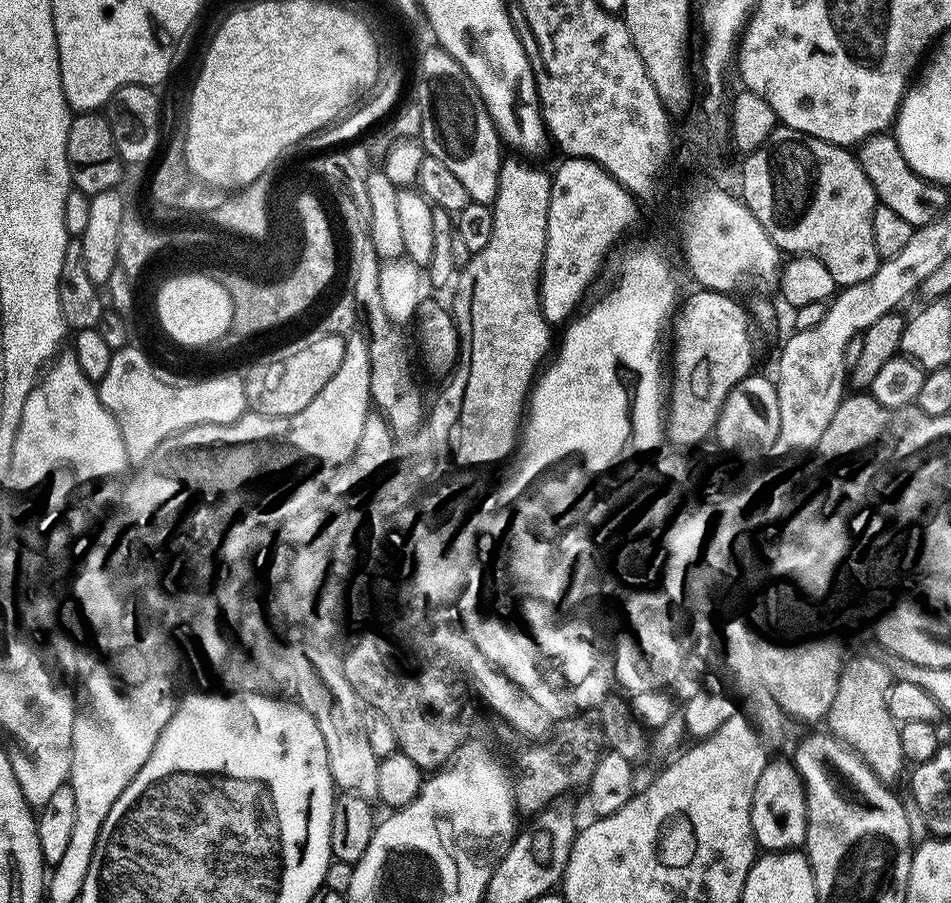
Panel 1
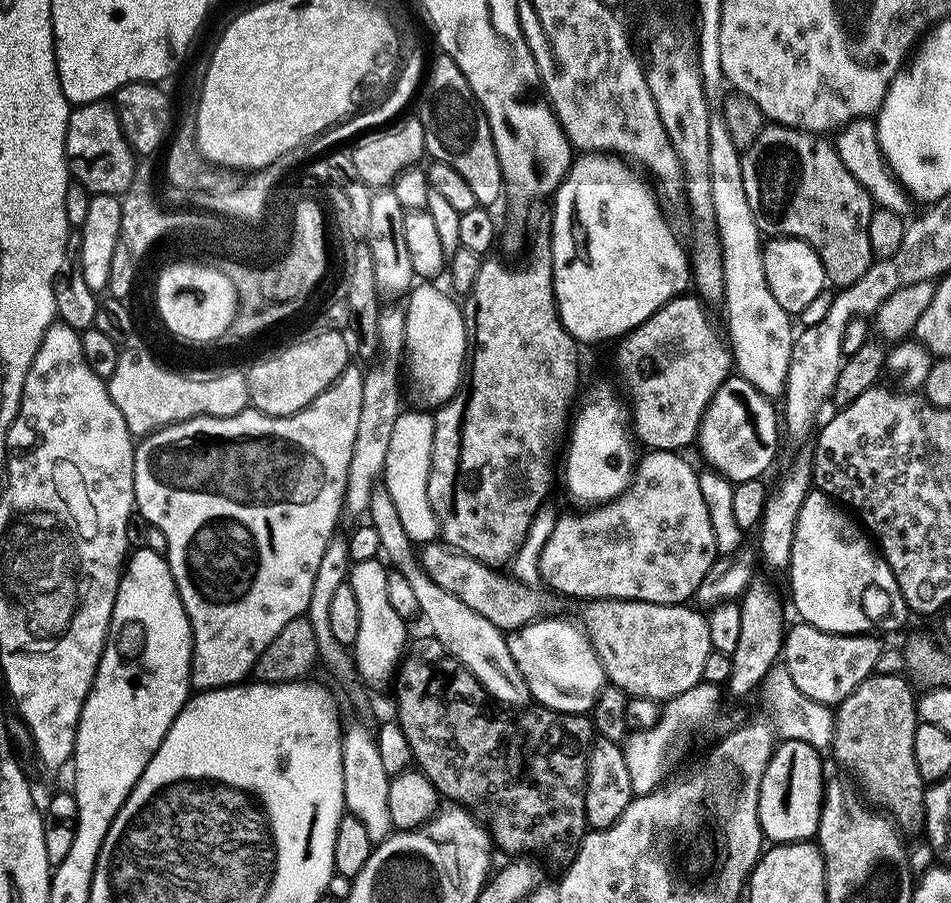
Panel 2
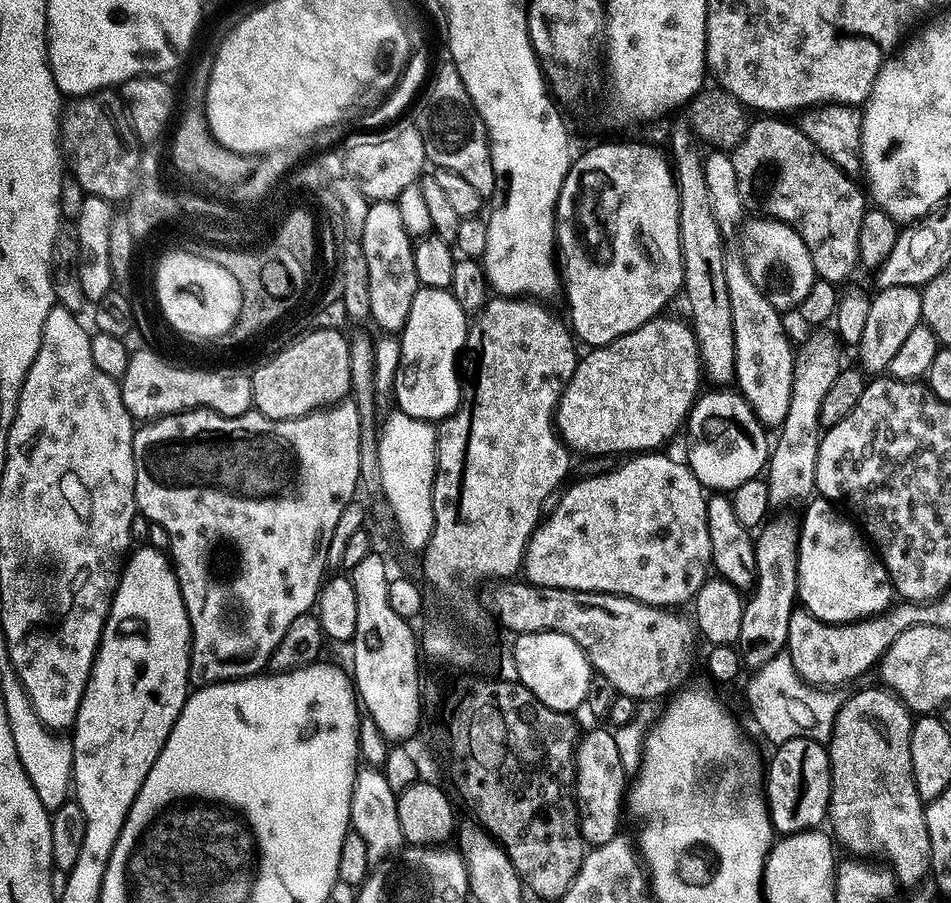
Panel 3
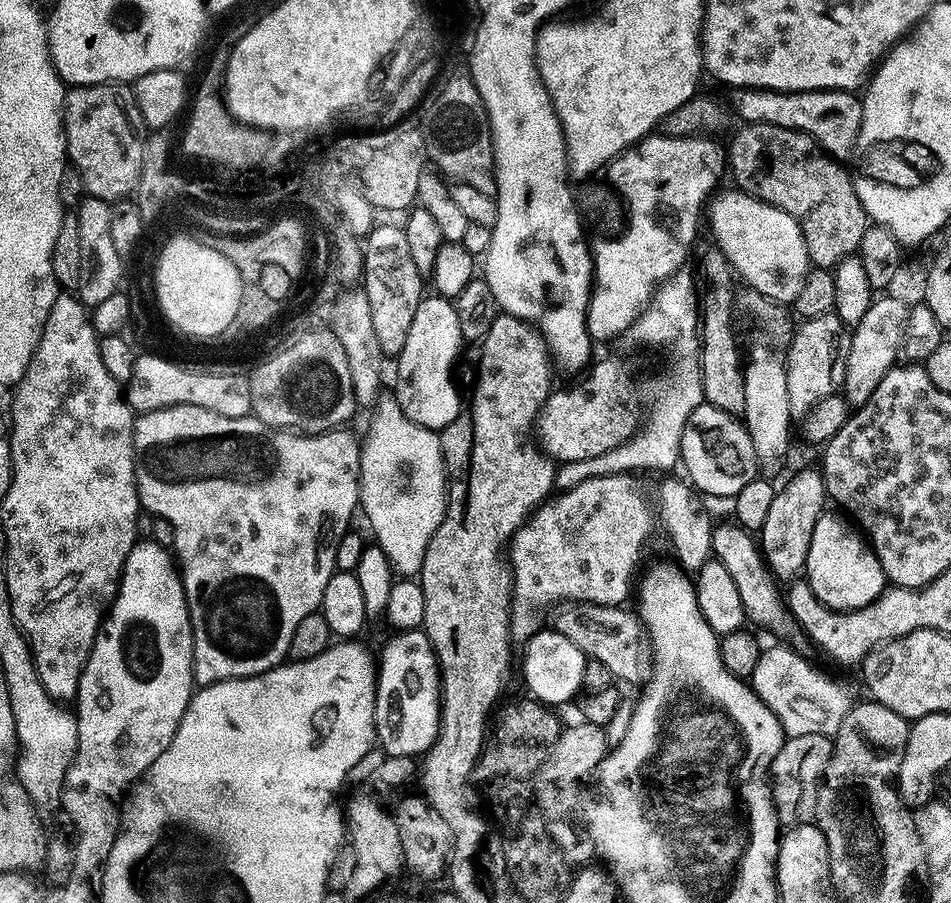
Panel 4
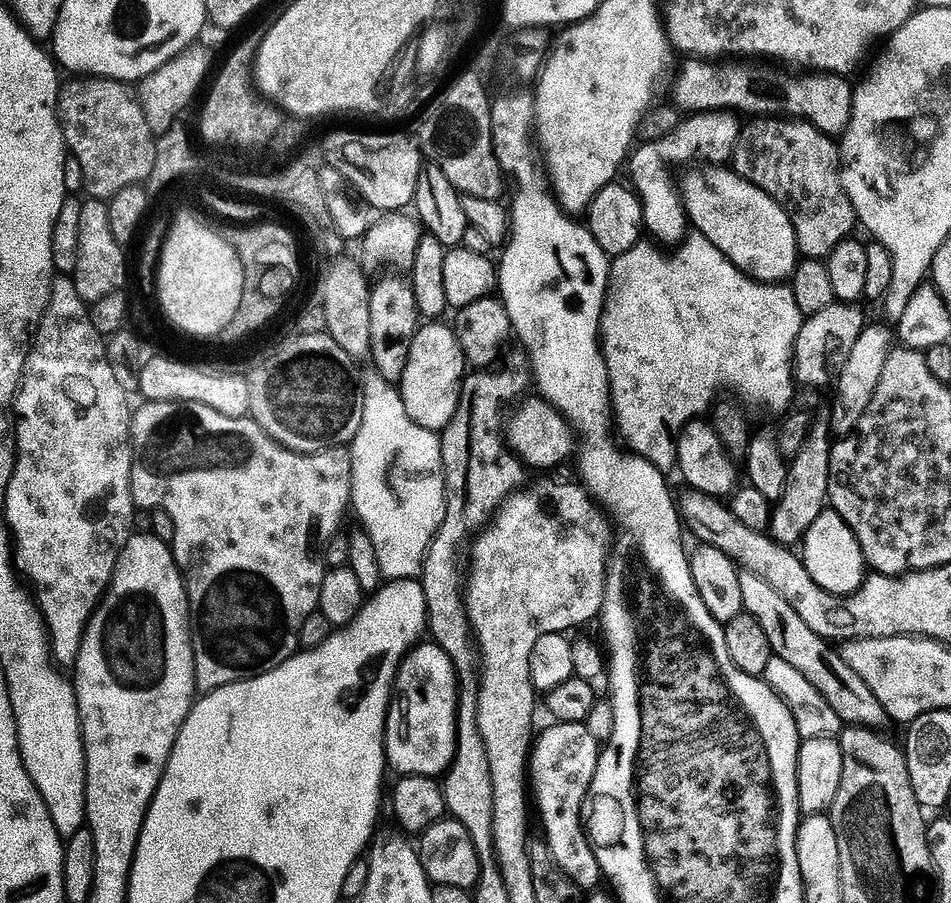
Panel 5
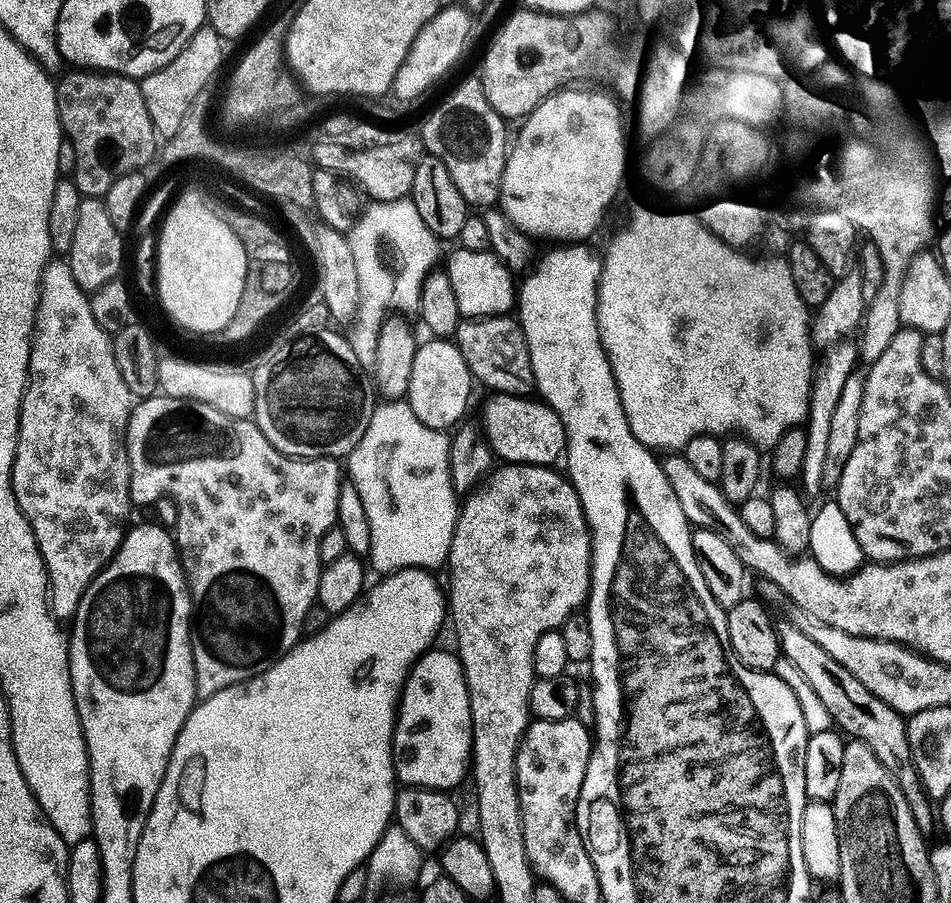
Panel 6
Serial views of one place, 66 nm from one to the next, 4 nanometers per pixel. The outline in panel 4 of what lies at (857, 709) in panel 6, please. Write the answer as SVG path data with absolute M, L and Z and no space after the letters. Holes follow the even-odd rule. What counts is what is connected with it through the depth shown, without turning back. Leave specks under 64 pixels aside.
M735 522L717 523L712 533L712 555L716 562L726 568L730 577L734 578L734 583L738 586L739 597L742 598L745 607L745 614L752 624L754 622L760 628L769 628L777 636L776 640L780 642L792 642L790 640L796 635L798 637L801 635L802 629L797 624L792 611L788 609L781 592L779 594L779 585L769 571L757 537L753 533L741 528Z

